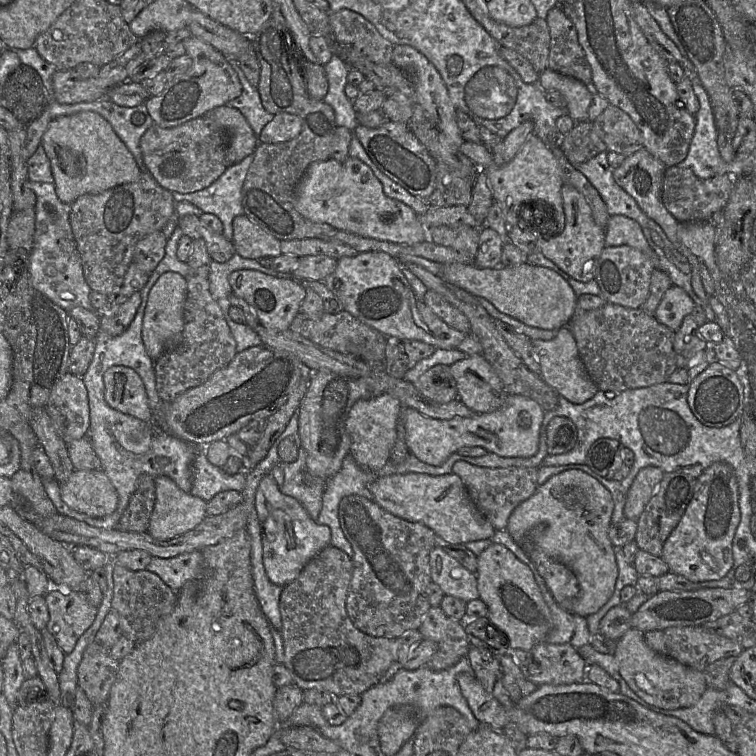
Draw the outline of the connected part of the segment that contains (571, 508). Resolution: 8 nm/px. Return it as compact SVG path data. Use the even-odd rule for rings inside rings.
M572 469L555 474L544 484L538 486L535 493L520 503L509 517L506 530L528 557L530 551L539 548L552 559L571 569L577 577L580 587L579 593L573 600L571 609L564 607L572 614L587 617L597 612L607 603L614 592L618 566L615 558L615 547L608 537L613 510L614 502L608 489L587 473ZM538 524L544 524L544 533L538 543L535 544L530 540L529 532Z

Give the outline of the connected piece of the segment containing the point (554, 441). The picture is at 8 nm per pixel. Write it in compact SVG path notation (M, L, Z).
M554 417L546 427L548 455L560 455L569 452L577 442L577 429L567 417Z

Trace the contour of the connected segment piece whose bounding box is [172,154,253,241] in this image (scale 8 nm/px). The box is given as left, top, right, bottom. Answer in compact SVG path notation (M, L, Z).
M253 154L229 166L209 187L192 193L172 191L176 203L188 201L205 213L216 215L223 223L223 235L233 239L233 220L244 214L241 190L253 161Z

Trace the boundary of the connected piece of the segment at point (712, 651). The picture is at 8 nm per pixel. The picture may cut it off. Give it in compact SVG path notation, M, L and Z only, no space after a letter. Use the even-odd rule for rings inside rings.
M704 626L669 627L662 630L647 631L646 644L655 652L668 656L678 662L703 672L711 663L727 657L738 657L744 648L737 642L707 631Z

